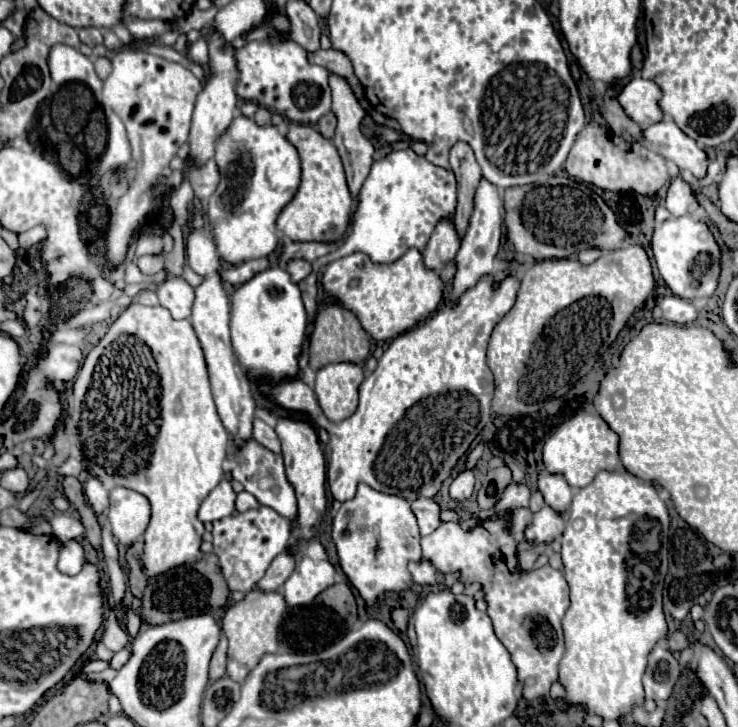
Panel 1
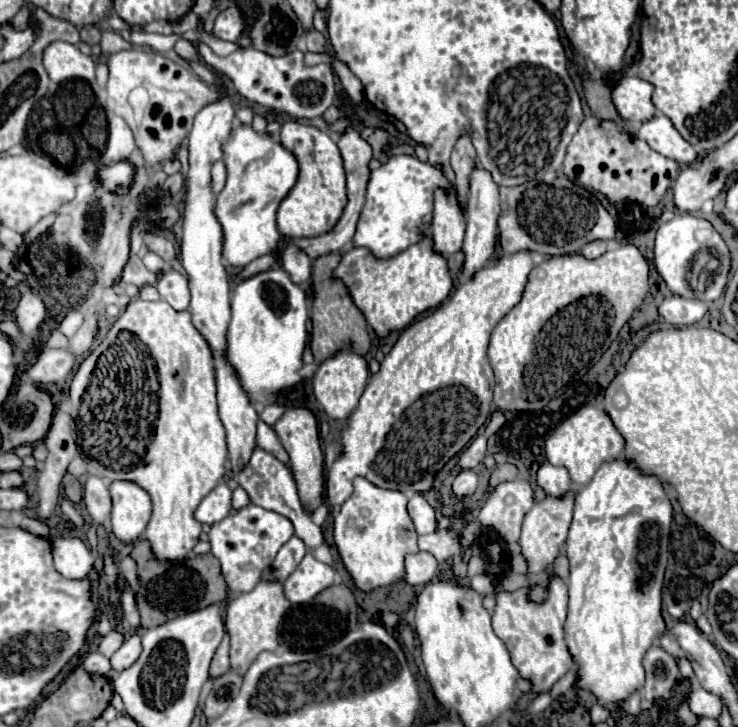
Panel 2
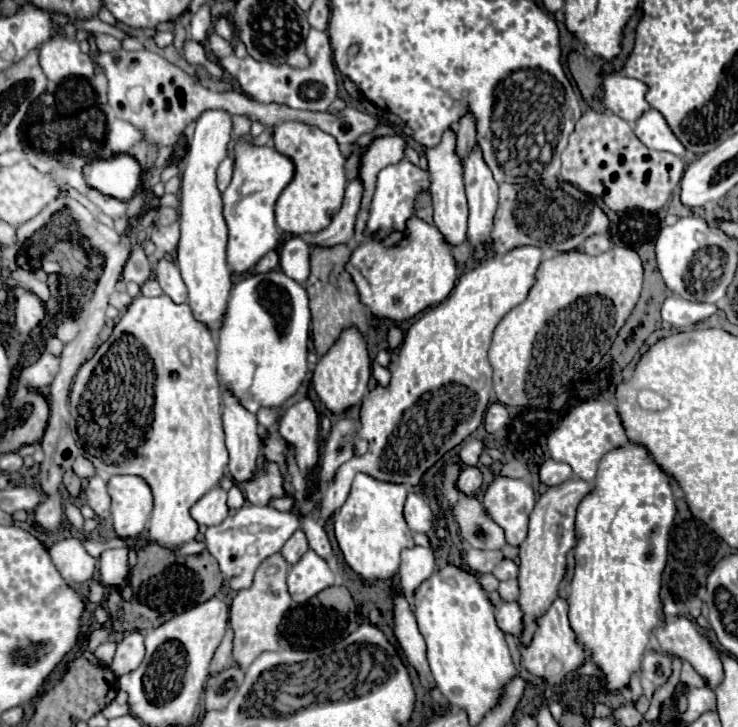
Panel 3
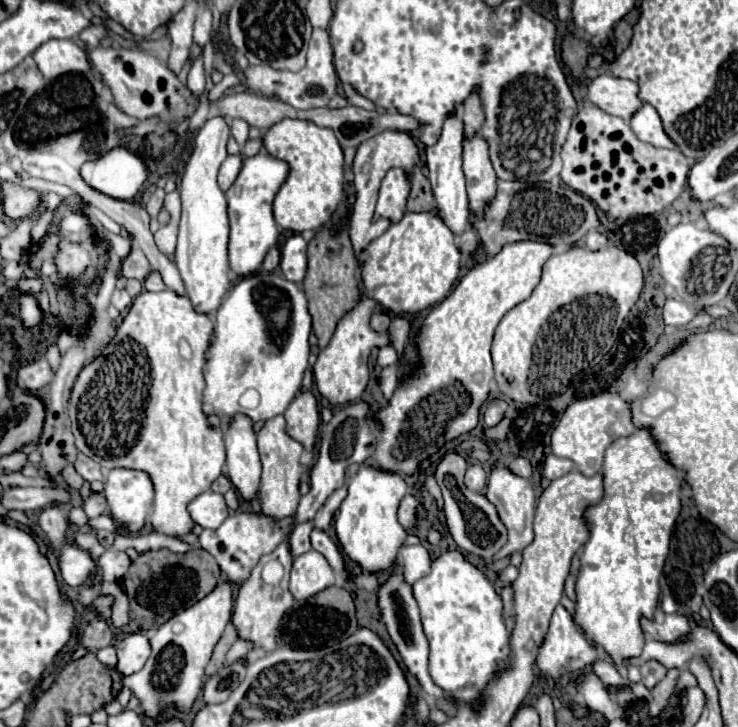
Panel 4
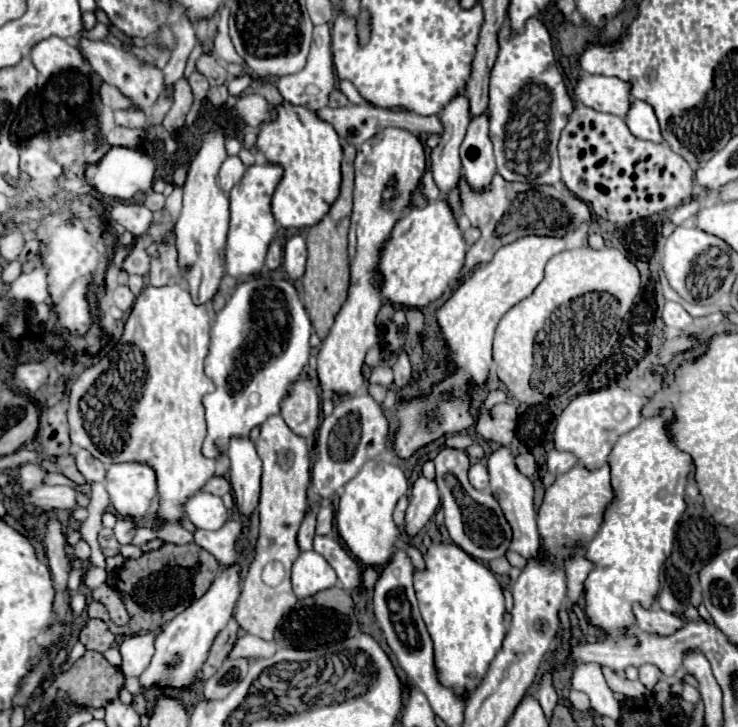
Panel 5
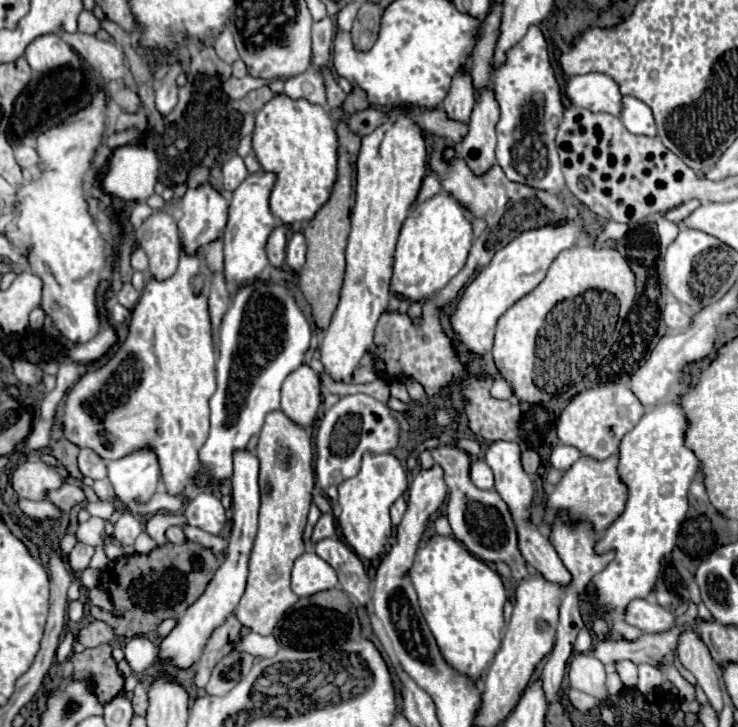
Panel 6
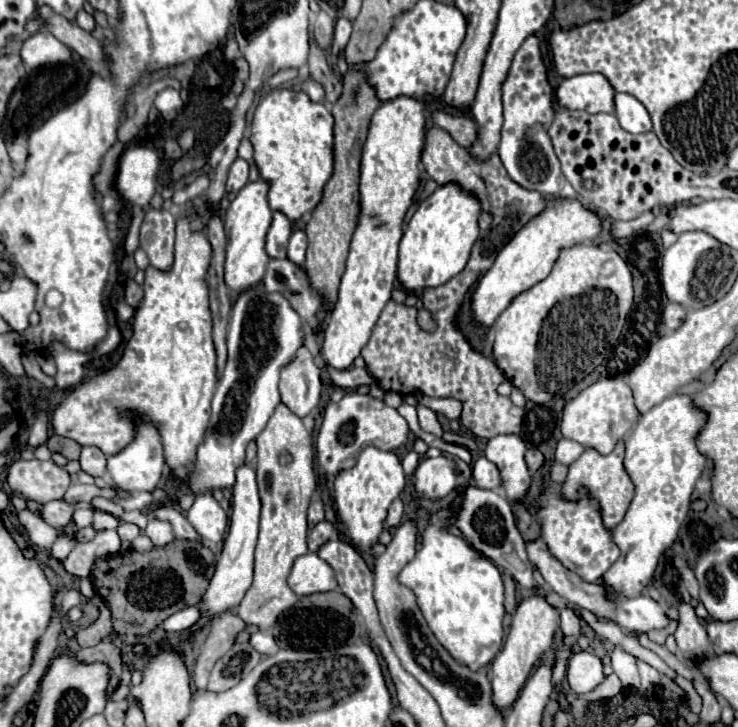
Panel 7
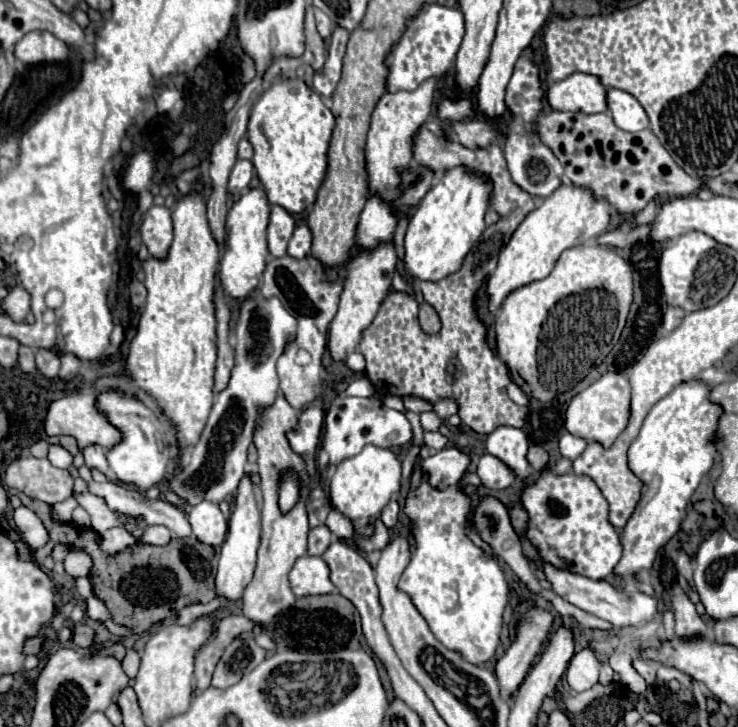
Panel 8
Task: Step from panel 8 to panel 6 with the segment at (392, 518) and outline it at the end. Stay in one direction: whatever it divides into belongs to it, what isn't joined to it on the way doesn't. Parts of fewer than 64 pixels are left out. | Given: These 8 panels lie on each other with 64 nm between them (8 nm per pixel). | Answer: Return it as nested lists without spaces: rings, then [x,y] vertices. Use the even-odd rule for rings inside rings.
[[[398,498],[398,500],[392,504],[392,508],[390,508],[392,526],[398,526],[398,524],[400,524],[400,520],[402,520],[402,516],[404,516],[404,512],[406,512],[406,502],[404,502],[404,498]]]

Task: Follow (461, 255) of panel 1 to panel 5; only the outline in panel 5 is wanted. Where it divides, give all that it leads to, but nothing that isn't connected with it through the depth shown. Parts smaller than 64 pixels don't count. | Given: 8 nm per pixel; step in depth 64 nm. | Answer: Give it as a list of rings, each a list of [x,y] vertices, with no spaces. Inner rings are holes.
[[[488,110],[470,120],[466,138],[460,146],[460,158],[468,184],[474,190],[486,188],[496,174],[492,140],[488,136]]]

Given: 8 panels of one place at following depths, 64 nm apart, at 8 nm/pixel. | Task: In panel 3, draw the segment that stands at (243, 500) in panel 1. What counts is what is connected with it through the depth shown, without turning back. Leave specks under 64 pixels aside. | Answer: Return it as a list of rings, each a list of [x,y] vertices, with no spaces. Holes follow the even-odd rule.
[[[232,486],[232,488],[228,490],[228,506],[230,506],[232,510],[238,510],[244,502],[246,502],[246,498],[244,498],[242,488],[240,488],[240,486]]]

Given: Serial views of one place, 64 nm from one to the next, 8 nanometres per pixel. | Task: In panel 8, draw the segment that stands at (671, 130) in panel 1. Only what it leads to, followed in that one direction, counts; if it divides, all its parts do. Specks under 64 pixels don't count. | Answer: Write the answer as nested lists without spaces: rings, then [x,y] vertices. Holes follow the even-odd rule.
[[[608,88],[606,102],[608,102],[608,110],[614,118],[614,124],[618,128],[622,128],[626,132],[638,132],[638,130],[644,130],[650,126],[644,108],[632,94],[618,90],[618,88]]]

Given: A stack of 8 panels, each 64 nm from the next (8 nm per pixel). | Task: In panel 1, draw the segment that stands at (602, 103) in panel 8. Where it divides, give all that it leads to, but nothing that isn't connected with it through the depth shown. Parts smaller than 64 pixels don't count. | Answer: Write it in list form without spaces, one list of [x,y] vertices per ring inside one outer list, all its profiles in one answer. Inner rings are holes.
[[[630,78],[630,82],[618,94],[618,102],[624,108],[626,116],[632,118],[642,128],[662,120],[658,100],[660,100],[660,88],[644,78]]]

